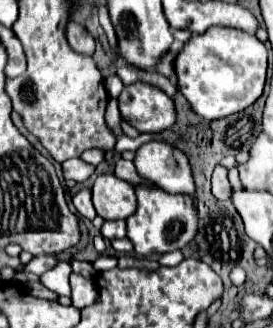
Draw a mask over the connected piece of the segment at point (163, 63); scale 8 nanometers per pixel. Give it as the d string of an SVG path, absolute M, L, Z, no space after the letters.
M173 29L173 37L174 41L172 43L172 46L170 48L170 51L165 54L160 60L158 61L156 65L156 71L163 74L164 76L168 77L174 74L174 61L186 43L186 41L183 41L179 39L179 37L187 37L187 41L191 37L191 32L188 31L187 29L180 29L180 30L175 30Z

